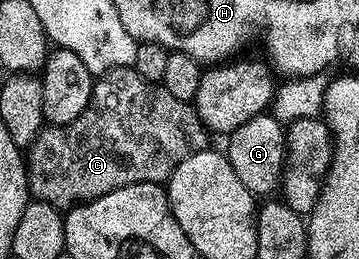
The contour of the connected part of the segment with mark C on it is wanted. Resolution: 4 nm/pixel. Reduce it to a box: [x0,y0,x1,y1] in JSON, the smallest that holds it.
[27,66,211,210]

